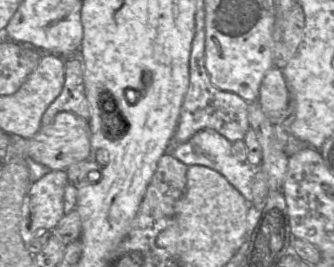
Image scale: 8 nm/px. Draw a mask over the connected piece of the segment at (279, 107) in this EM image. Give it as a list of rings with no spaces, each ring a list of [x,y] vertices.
[[[273,66],[264,76],[257,101],[264,114],[277,125],[286,113],[290,100],[283,71]]]

